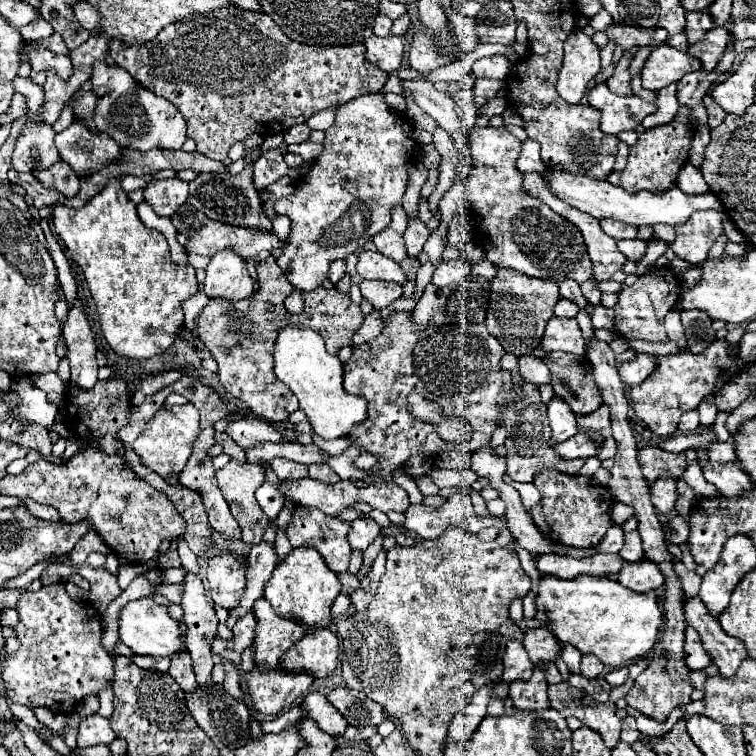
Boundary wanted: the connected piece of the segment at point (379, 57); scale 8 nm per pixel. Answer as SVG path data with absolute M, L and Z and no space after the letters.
M370 36L366 42L366 58L384 72L398 70L404 54L404 36Z

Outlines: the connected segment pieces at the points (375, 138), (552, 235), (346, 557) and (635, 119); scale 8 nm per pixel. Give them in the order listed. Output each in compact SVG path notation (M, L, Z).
M380 92L358 96L338 108L334 126L326 130L322 156L312 164L310 172L296 186L294 194L284 196L274 204L278 214L286 214L292 220L288 244L276 258L276 264L294 288L302 292L316 290L328 278L328 268L334 260L344 260L346 256L358 252L370 240L370 236L382 232L390 224L390 210L400 204L406 192L406 164L410 162L410 156L414 156L416 148L416 142L408 136L410 130L410 122L388 110Z
M486 126L470 132L472 176L466 190L466 200L470 204L466 224L472 240L484 248L490 262L500 264L502 268L514 268L526 276L554 282L560 282L562 278L572 278L578 284L588 282L594 278L594 272L580 230L522 190L522 172L516 168L520 144L522 142L504 126Z
M298 506L292 514L292 520L290 520L290 526L286 528L286 536L292 544L292 548L300 548L300 546L310 546L310 548L316 548L326 566L340 574L340 572L346 572L348 570L348 562L350 562L350 554L352 554L352 548L346 540L346 534L350 530L350 524L336 518L336 516L326 516L322 514L322 510L314 510L314 508L306 508L306 506Z
M604 82L588 92L588 104L600 110L600 130L604 134L634 130L644 116L656 112L652 102L644 102L638 96L618 96Z

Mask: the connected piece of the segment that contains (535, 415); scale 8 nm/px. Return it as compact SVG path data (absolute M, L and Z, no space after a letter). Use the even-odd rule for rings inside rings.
M522 380L520 384L512 384L512 388L506 392L504 400L500 402L500 422L508 432L508 438L504 442L508 454L506 454L506 464L508 464L508 474L514 482L532 482L534 474L544 468L554 468L558 471L577 475L584 465L584 459L562 460L554 450L550 448L550 424L546 418L546 404L540 400L538 386Z

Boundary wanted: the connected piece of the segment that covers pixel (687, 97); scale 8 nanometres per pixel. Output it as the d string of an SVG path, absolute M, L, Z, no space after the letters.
M730 38L728 50L726 50L722 62L716 66L716 70L712 70L712 72L706 72L706 70L690 72L676 86L678 102L680 102L680 106L686 106L690 110L690 118L694 118L694 124L706 124L708 114L706 114L706 108L702 104L702 96L706 96L708 90L710 90L710 86L714 84L714 80L720 74L728 72L732 68L732 64L734 64L734 48L732 48L732 42L734 40Z

